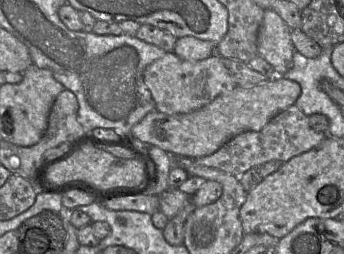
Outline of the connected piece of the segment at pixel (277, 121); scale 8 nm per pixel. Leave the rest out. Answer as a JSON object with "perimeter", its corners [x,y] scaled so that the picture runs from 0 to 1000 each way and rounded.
{"perimeter":[[[858,409],[799,453],[759,512],[712,516],[689,528],[640,579],[628,598],[561,622],[573,646],[619,657],[683,697],[698,697],[727,661],[779,634],[831,638],[924,575],[953,535],[913,516],[895,480],[898,465]]]}

